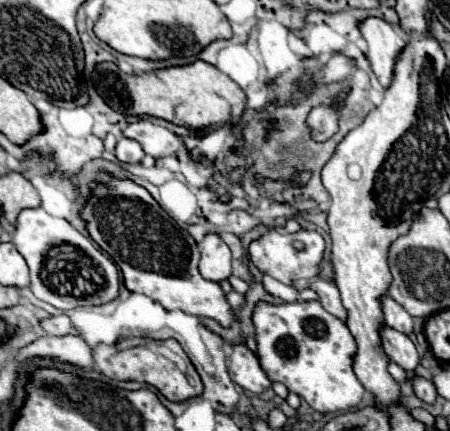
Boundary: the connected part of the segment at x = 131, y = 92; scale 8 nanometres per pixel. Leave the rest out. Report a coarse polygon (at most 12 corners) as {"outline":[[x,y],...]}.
{"outline":[[205,61],[93,83],[119,113],[193,131],[225,127],[245,91]]}

